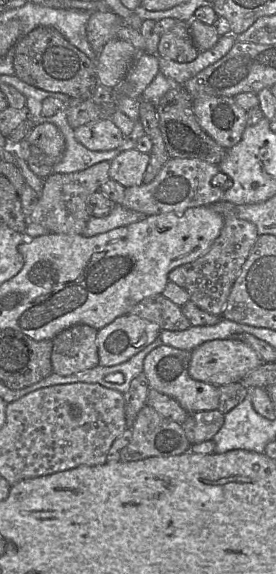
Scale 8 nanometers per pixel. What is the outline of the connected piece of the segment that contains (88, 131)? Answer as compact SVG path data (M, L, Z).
M102 119L74 130L76 140L91 151L110 151L123 144L125 136L111 121Z

